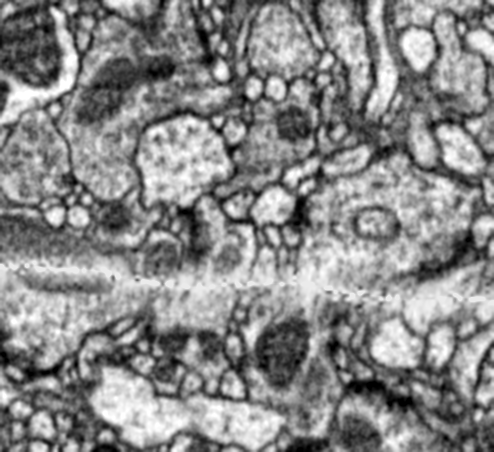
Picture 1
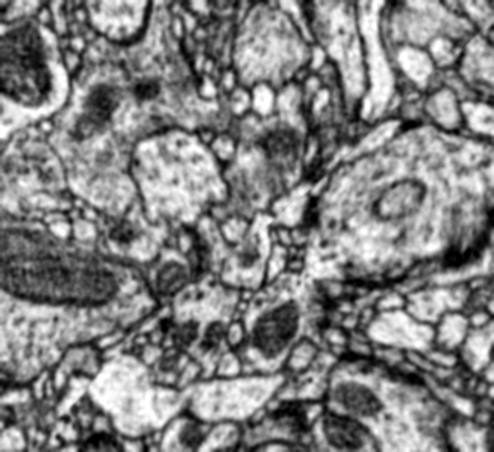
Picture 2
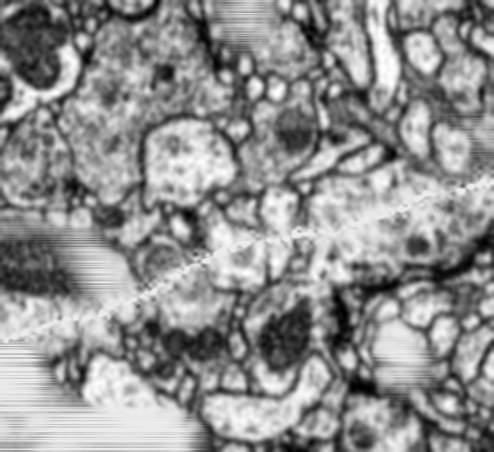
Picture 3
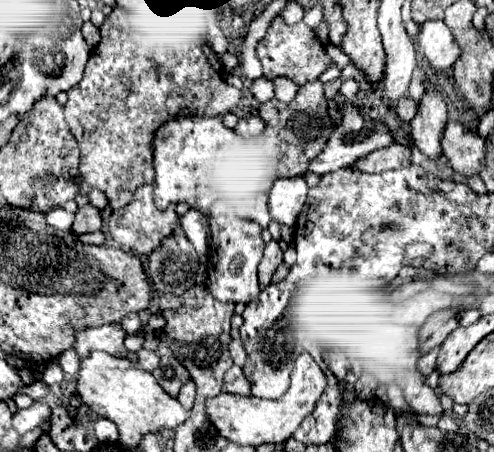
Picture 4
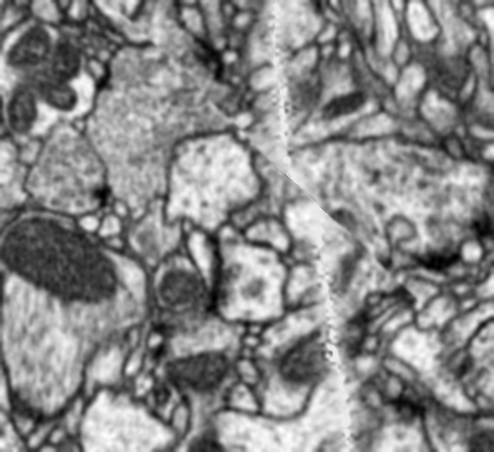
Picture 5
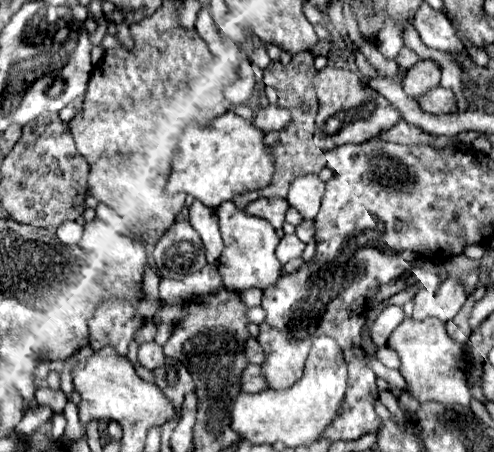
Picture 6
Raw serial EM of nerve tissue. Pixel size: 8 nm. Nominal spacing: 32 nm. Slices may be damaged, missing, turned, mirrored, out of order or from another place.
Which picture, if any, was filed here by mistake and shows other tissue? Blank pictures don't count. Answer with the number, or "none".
none

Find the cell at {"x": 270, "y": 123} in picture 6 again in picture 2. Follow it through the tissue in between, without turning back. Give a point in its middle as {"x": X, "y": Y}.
{"x": 223, "y": 148}

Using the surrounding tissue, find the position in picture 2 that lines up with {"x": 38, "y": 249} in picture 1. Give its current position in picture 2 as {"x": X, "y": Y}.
{"x": 47, "y": 257}

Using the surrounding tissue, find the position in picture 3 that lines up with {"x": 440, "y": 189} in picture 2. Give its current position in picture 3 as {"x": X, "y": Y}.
{"x": 427, "y": 224}

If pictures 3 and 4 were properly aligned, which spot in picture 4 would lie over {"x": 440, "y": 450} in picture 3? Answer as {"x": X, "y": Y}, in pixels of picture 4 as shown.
{"x": 414, "y": 447}

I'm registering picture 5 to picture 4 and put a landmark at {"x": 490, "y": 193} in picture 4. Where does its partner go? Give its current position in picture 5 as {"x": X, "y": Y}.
{"x": 469, "y": 160}

